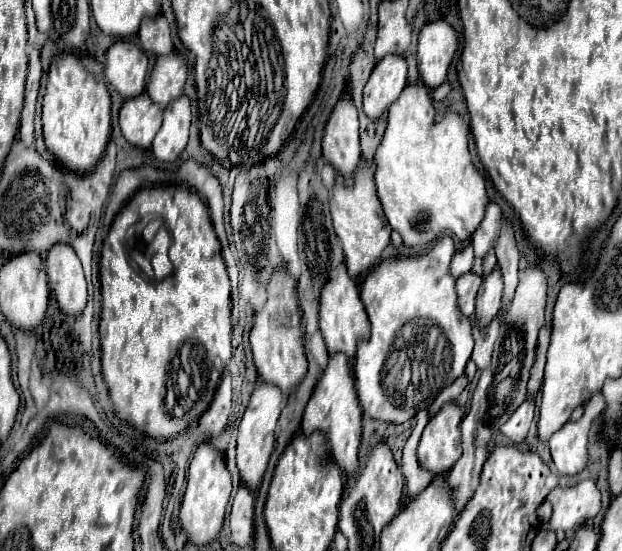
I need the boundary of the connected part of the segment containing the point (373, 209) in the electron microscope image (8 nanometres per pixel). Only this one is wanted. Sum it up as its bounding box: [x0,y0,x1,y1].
[331,163,391,279]

